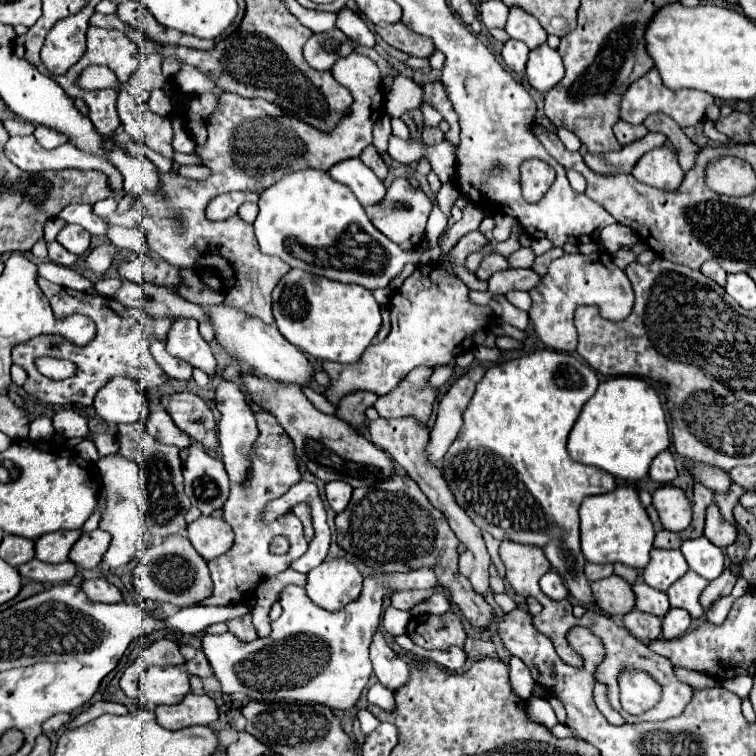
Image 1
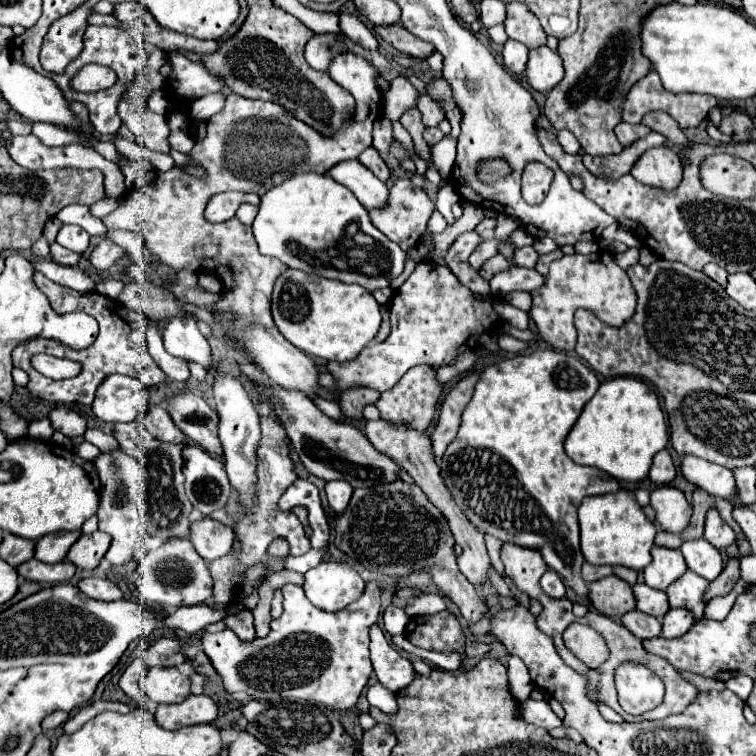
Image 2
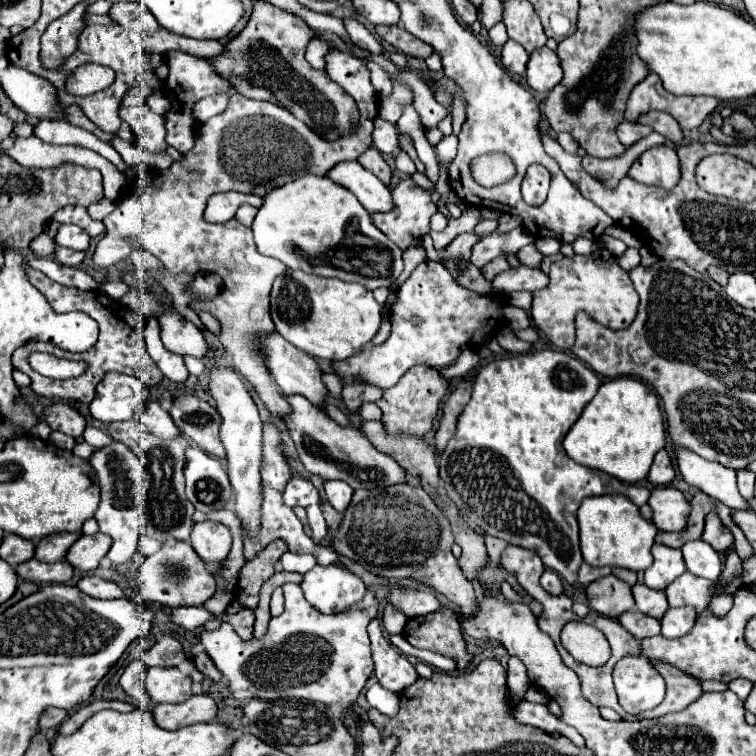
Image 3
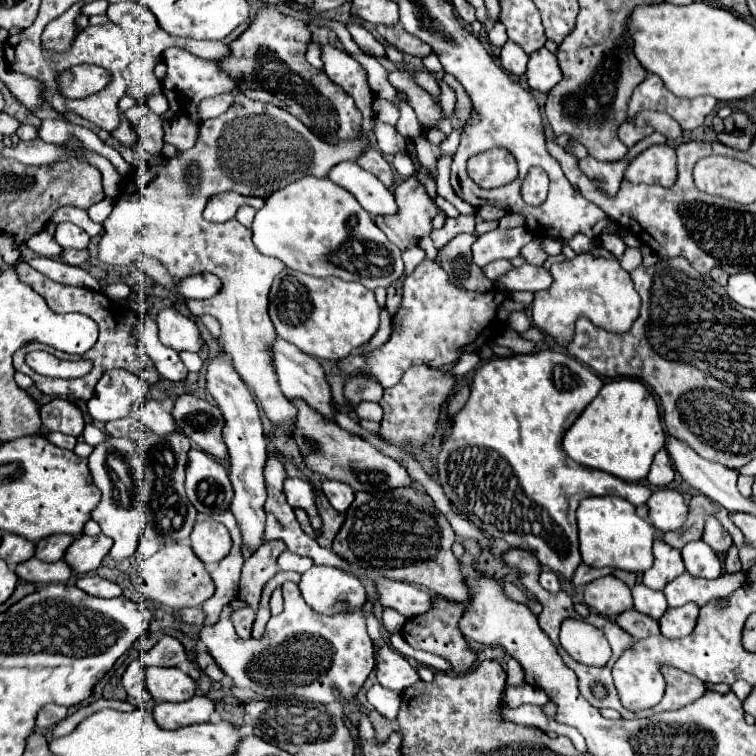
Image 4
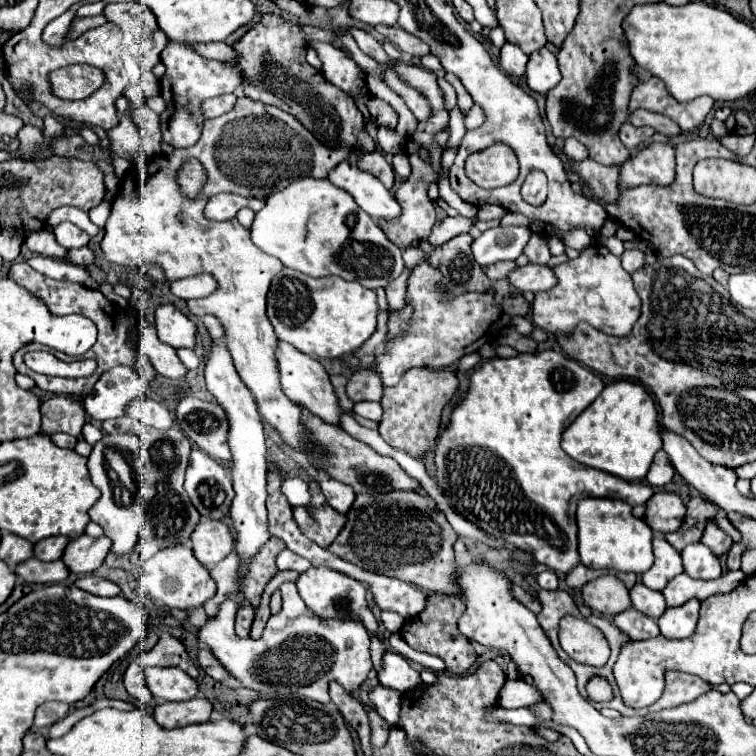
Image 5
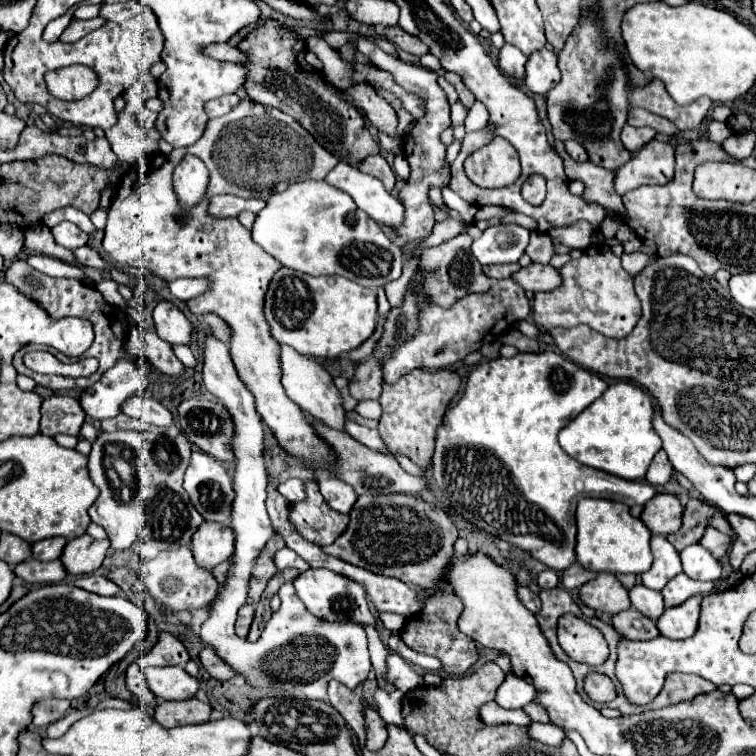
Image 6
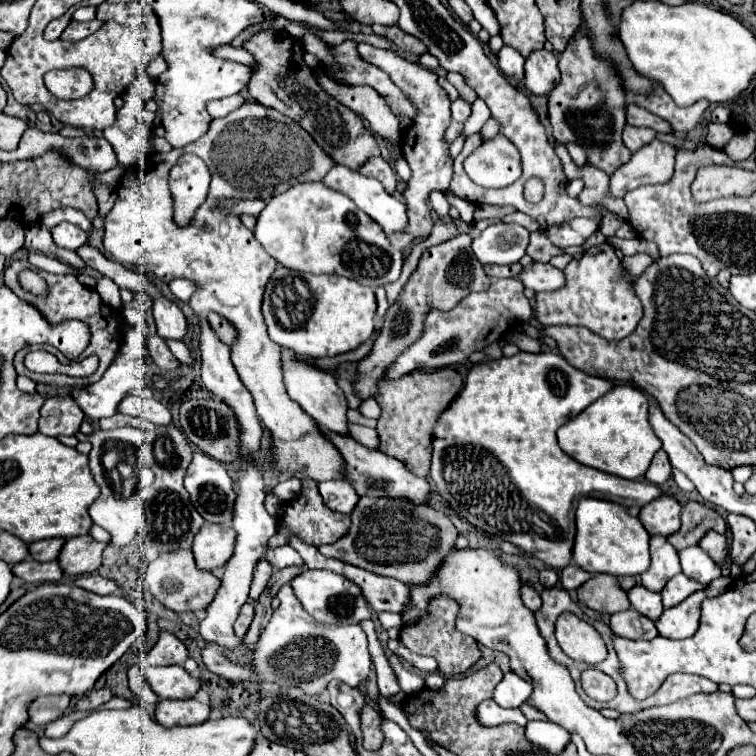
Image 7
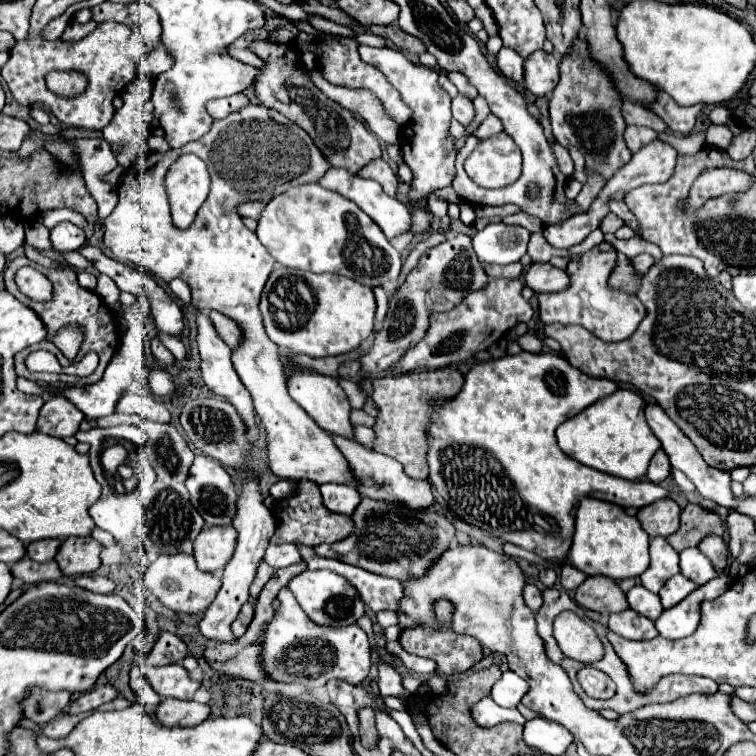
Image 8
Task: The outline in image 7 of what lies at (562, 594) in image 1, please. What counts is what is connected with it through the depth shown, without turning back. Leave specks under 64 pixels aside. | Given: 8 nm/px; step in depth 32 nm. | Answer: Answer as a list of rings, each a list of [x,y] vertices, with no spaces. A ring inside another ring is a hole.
[[[546,568],[540,572],[540,584],[544,588],[554,588],[558,584],[558,572],[552,568]]]

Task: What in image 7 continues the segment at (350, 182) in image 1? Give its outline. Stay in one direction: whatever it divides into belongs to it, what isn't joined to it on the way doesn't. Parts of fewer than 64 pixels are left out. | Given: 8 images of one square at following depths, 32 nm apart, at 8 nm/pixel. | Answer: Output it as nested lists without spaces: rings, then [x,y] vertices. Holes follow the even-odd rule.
[[[334,166],[332,172],[326,174],[324,184],[350,196],[356,206],[360,206],[374,222],[384,228],[388,236],[404,230],[408,222],[406,206],[394,196],[386,194],[384,186],[376,178],[364,176],[358,170],[350,170],[346,166]]]

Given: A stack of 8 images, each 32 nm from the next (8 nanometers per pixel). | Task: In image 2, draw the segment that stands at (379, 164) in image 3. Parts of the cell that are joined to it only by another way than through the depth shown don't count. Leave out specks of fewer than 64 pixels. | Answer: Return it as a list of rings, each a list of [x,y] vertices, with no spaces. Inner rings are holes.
[[[370,146],[370,148],[366,148],[362,154],[360,154],[360,158],[358,158],[362,164],[366,164],[366,168],[370,168],[382,182],[386,182],[388,180],[388,176],[390,176],[390,170],[388,170],[388,166],[384,164],[384,160],[380,158],[380,154],[376,152],[376,148],[374,146]]]

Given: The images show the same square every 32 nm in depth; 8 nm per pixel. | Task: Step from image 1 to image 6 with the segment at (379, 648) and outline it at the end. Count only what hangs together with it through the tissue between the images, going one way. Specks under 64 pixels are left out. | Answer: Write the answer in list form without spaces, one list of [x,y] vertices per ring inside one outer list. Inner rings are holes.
[[[310,568],[294,580],[294,588],[296,588],[296,594],[300,596],[300,600],[306,604],[306,608],[320,620],[360,622],[360,624],[376,626],[376,620],[374,620],[374,616],[368,608],[368,602],[366,602],[364,588],[360,584],[356,584],[354,580],[348,580],[346,576],[340,576],[340,574],[326,570],[326,568]],[[390,652],[386,656],[386,668],[388,668],[386,670],[386,676],[384,676],[386,682],[394,684],[402,692],[410,692],[416,686],[422,686],[424,684],[422,676],[416,670],[412,670],[412,666],[402,656],[398,656],[394,652]]]

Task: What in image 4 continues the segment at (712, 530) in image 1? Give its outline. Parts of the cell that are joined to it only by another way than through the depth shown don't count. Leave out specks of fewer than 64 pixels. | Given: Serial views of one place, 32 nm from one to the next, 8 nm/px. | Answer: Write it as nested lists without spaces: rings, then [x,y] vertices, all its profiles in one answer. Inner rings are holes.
[[[708,516],[706,520],[706,528],[704,528],[704,534],[702,534],[702,540],[718,554],[724,554],[728,552],[728,548],[732,546],[732,536],[728,532],[724,532],[722,524],[714,518],[714,516]]]

